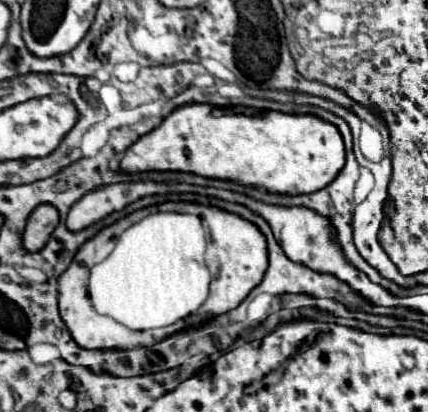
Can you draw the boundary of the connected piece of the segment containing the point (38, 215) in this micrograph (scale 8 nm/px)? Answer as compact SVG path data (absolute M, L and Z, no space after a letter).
M50 203L38 205L28 217L26 231L22 235L24 247L28 251L40 251L46 245L46 241L50 239L50 235L56 229L56 225L58 225L58 211L56 211L56 207L50 205Z

